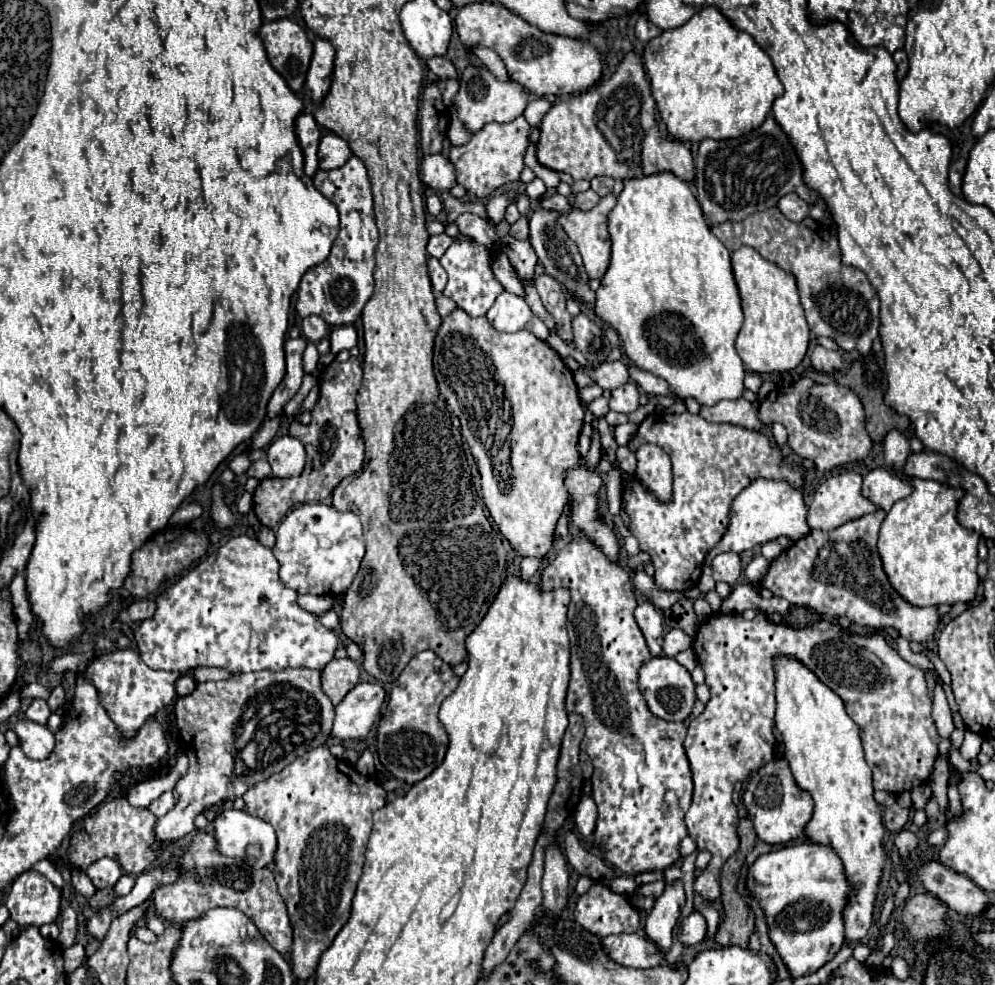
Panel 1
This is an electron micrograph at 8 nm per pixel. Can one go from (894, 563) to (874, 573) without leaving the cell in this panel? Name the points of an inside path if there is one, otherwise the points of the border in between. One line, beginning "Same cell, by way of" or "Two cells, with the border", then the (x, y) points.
Two cells, with the border (887, 513), (879, 531), (877, 547), (890, 582), (897, 589), (898, 594), (907, 601), (910, 601), (910, 604), (921, 607), (938, 607)

